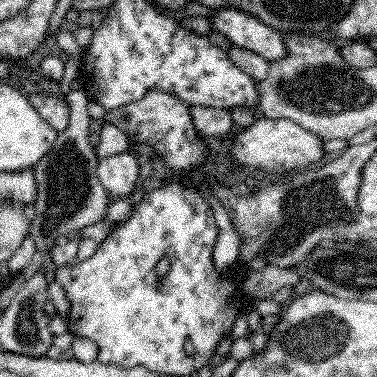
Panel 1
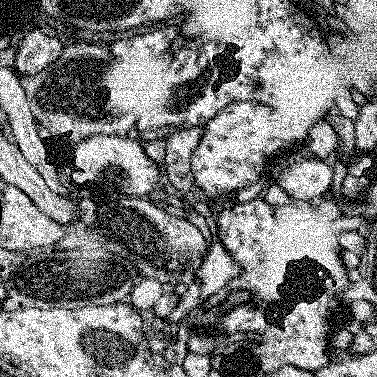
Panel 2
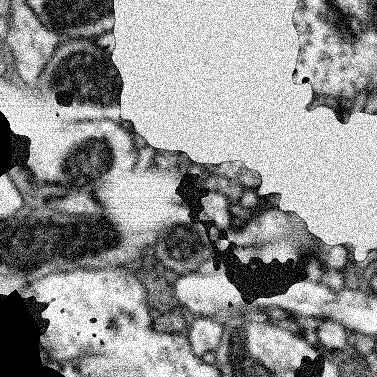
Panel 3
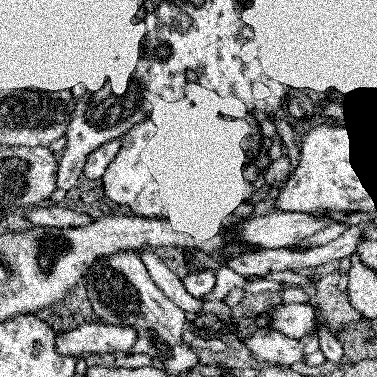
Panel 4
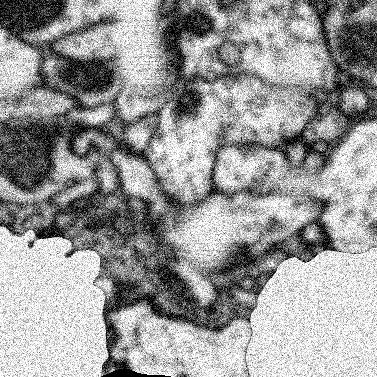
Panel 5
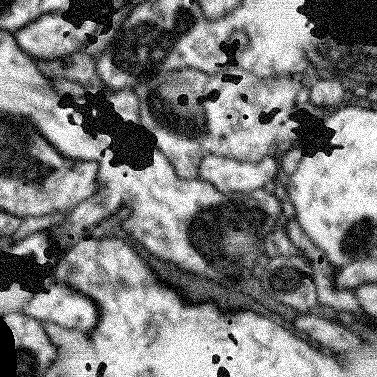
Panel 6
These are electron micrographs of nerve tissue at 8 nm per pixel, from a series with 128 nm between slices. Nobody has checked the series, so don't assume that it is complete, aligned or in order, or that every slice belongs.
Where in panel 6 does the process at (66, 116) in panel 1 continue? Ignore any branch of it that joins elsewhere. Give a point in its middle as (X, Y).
(292, 159)

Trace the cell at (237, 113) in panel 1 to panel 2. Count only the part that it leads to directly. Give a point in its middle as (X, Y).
(155, 151)

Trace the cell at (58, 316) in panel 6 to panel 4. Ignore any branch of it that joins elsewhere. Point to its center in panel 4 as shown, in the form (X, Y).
(90, 339)

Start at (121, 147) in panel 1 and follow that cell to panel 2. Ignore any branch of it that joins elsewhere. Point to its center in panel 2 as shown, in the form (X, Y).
(324, 141)

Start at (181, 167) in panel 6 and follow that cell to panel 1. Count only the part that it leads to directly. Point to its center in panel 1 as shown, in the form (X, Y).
(159, 120)

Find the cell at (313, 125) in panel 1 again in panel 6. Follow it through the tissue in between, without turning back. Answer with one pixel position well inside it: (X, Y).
(78, 67)

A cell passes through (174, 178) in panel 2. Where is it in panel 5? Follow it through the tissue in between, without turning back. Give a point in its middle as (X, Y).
(139, 136)

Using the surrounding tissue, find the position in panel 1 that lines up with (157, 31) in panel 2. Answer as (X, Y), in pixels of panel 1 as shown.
(250, 27)

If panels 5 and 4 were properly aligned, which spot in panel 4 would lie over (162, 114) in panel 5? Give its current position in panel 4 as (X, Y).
(116, 140)

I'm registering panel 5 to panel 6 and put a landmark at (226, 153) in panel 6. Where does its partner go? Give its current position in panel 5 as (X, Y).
(237, 142)

